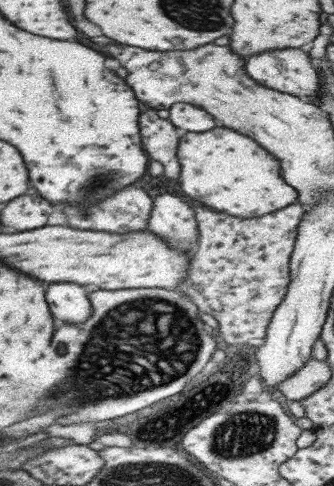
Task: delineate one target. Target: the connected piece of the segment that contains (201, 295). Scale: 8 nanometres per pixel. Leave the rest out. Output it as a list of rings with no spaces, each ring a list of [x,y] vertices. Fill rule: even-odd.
[[[193,202],[198,241],[187,275],[174,289],[201,313],[213,316],[219,325],[220,344],[246,344],[251,338],[264,338],[272,312],[281,303],[290,280],[290,254],[298,236],[298,224],[305,208],[291,204],[275,214],[239,220],[211,212]]]

